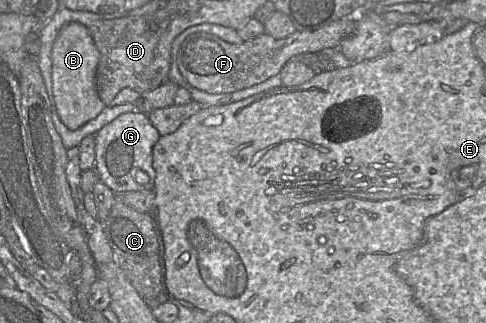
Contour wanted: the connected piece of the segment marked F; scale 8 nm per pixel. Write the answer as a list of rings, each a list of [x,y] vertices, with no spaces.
[[[349,16],[317,30],[296,30],[282,39],[263,33],[254,39],[234,44],[208,32],[201,32],[201,27],[196,25],[187,28],[175,38],[171,61],[177,61],[181,74],[192,87],[211,94],[233,93],[279,74],[285,64],[296,55],[338,48],[340,42],[355,31],[356,26],[355,16]]]

